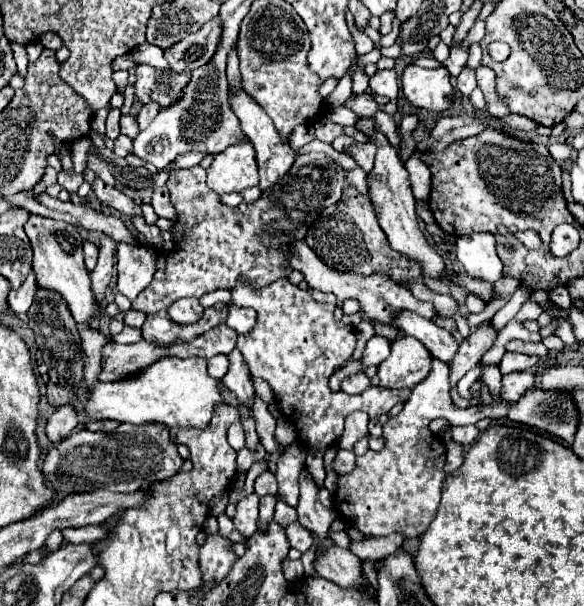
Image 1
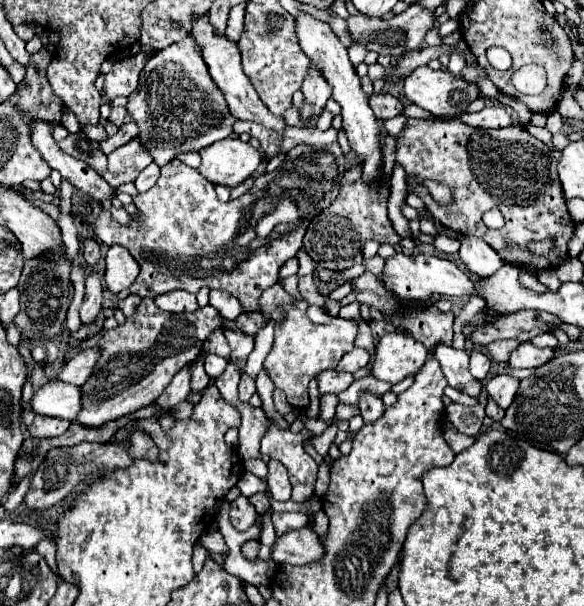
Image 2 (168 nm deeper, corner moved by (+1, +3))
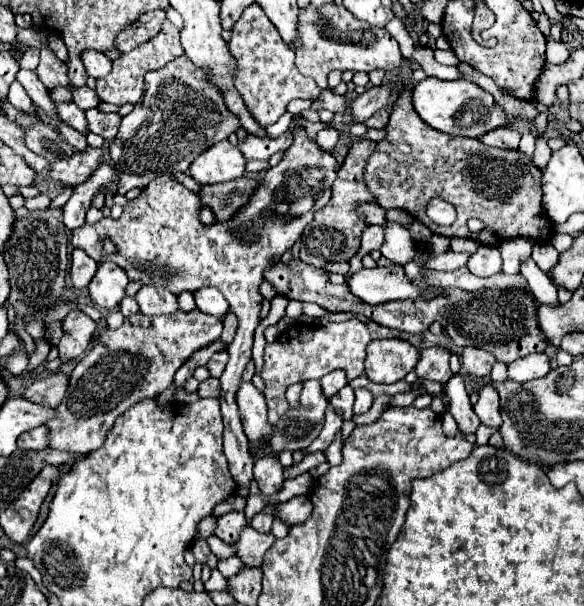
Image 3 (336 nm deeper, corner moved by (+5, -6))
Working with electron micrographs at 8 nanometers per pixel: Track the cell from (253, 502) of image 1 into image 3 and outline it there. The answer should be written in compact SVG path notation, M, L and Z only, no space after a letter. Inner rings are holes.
M228 512L218 518L218 526L216 526L214 534L218 538L222 538L226 544L236 544L244 528L246 528L244 512Z

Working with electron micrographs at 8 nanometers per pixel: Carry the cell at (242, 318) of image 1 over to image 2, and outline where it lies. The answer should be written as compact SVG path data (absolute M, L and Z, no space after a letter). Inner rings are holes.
M212 289L210 291L210 305L214 305L224 319L234 321L240 315L240 303L238 303L238 299L234 299L232 295L226 295L226 291Z

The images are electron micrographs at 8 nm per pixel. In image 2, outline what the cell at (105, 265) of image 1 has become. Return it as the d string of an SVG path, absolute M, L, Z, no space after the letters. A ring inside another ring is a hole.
M92 273L86 279L84 303L80 307L80 321L82 321L82 325L94 323L98 313L100 313L100 309L102 309L102 277L98 273Z

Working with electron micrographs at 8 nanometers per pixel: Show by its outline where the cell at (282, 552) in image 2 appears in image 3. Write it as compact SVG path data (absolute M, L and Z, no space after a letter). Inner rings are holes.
M246 528L242 532L242 540L238 540L236 548L238 548L238 556L248 564L248 566L256 566L260 568L264 564L264 554L266 550L270 550L270 546L274 544L274 536L272 534L262 534L256 532L254 528Z

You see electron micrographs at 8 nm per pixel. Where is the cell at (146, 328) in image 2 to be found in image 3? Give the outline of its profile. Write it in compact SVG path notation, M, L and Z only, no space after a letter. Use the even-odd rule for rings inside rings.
M142 312L128 316L124 324L116 330L104 330L94 342L94 346L86 352L84 358L76 364L70 374L68 392L58 406L58 416L50 420L50 448L66 450L74 454L88 454L100 448L106 440L106 432L112 428L114 420L124 414L128 408L146 398L158 398L170 384L176 370L200 348L210 346L222 334L222 320L214 316L206 316L204 312L176 312L176 316L146 316Z

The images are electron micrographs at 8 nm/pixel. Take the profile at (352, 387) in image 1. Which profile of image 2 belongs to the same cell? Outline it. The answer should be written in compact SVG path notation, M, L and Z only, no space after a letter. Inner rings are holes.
M328 369L328 371L320 371L316 375L318 379L318 391L320 391L320 397L326 395L326 393L342 393L344 389L348 389L352 385L352 375L350 373L340 373L340 371L334 371L334 369Z

